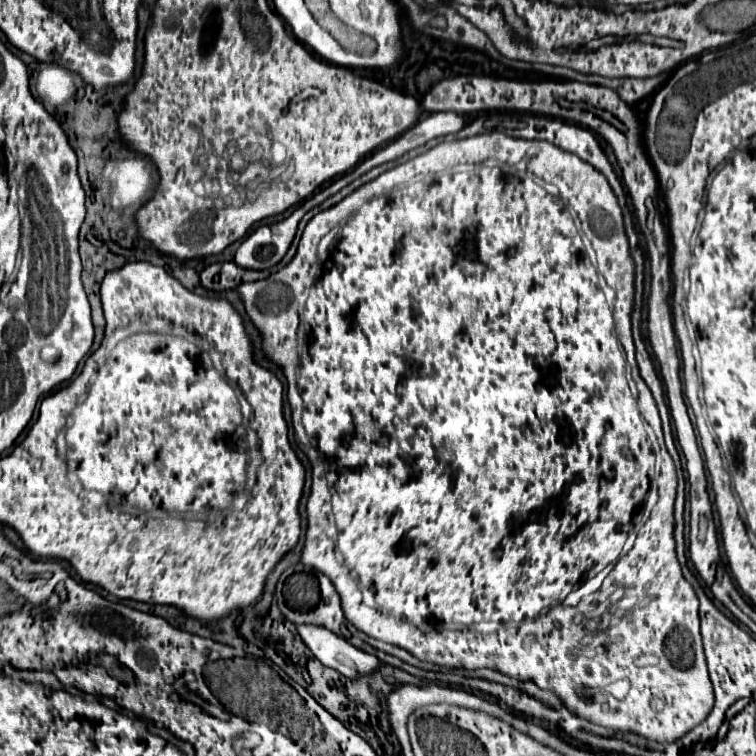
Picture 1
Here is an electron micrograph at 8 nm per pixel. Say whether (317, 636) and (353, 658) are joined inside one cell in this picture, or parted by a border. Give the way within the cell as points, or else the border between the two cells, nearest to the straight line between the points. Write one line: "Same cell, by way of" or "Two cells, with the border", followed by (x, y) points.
Same cell, by way of (336, 645)

